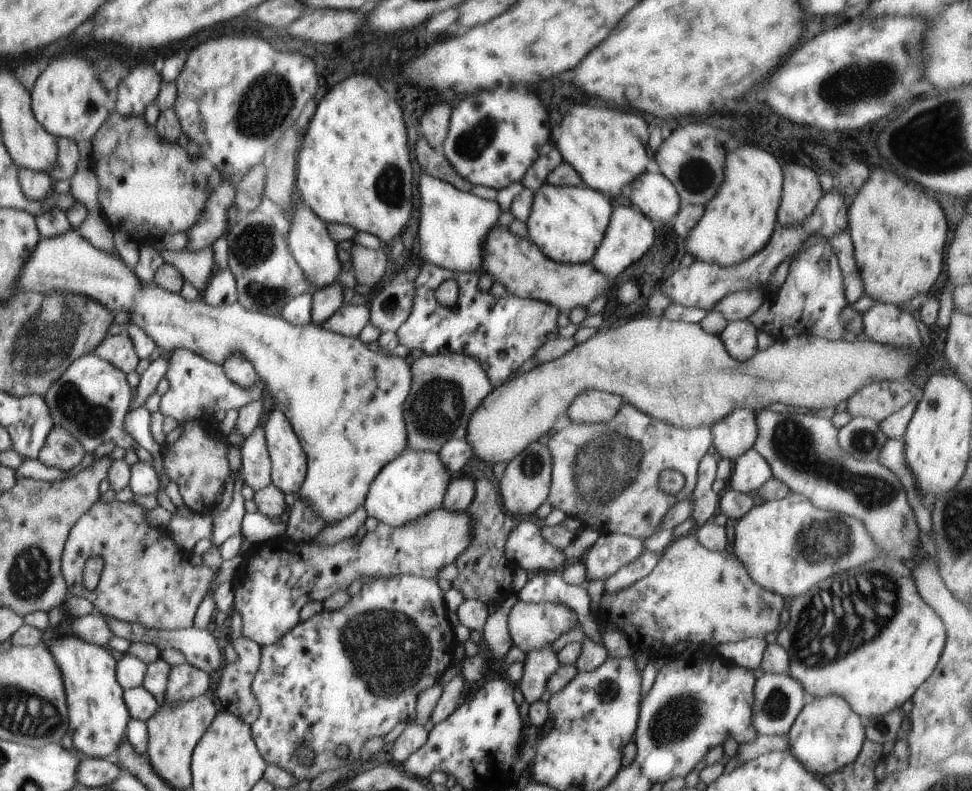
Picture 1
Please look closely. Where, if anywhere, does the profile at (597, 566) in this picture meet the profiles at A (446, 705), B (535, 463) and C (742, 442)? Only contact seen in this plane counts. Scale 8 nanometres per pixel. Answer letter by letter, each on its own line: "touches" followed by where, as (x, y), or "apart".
A: apart
B: apart
C: apart

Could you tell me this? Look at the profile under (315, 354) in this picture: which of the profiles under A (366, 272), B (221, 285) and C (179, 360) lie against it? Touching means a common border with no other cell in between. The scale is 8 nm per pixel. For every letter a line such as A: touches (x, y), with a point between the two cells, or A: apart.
A: apart
B: touches (217, 305)
C: touches (199, 355)

